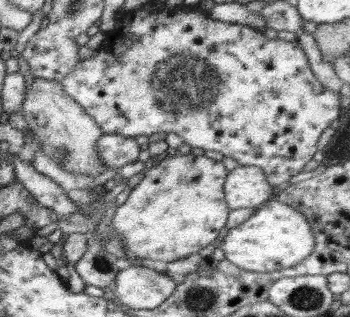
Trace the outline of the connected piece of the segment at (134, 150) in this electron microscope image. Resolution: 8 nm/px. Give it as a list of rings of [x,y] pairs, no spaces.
[[[103,133],[96,142],[96,153],[106,169],[122,169],[127,163],[138,161],[140,151],[133,137]]]

